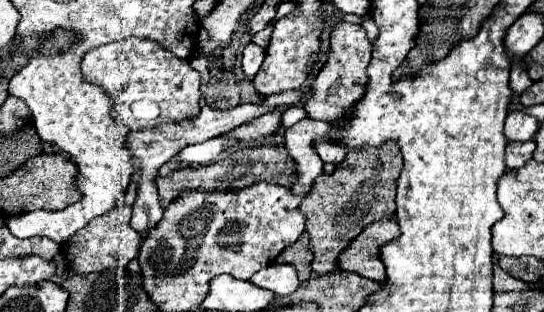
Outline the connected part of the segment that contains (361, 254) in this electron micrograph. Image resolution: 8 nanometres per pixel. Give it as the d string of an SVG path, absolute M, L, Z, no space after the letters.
M383 219L369 225L357 239L353 239L349 249L339 255L341 269L385 283L385 265L381 263L379 247L391 243L397 235L401 235L401 231L393 219Z

